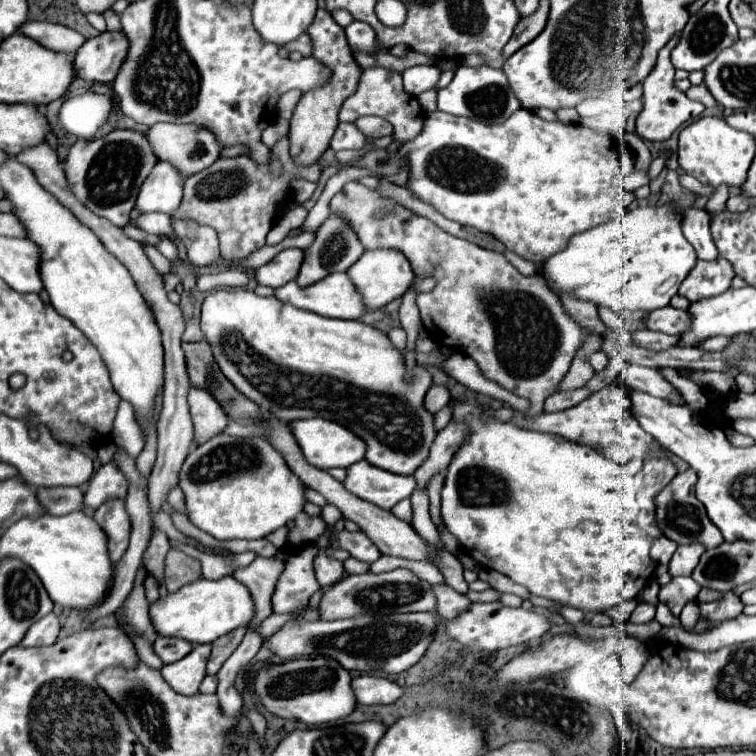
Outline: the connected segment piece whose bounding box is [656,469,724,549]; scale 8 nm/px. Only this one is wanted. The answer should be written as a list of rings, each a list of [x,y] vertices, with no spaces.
[[[694,469],[678,473],[674,477],[674,481],[656,497],[656,503],[658,503],[656,519],[658,519],[658,525],[664,529],[664,535],[674,539],[676,543],[684,545],[684,543],[700,541],[700,543],[704,543],[706,549],[712,549],[712,547],[718,547],[724,539],[722,539],[720,531],[710,523],[710,519],[704,511],[704,505],[696,499],[696,493],[692,491],[692,487],[696,487],[696,479],[698,479],[698,475]]]

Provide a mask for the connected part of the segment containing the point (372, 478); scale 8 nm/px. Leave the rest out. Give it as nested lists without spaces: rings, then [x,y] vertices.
[[[362,459],[348,467],[348,477],[344,485],[360,499],[370,501],[382,509],[392,509],[398,501],[412,495],[412,491],[416,489],[416,479],[410,475],[384,471]]]

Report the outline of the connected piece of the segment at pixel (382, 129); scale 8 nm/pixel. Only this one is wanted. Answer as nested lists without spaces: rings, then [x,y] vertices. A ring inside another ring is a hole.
[[[360,117],[356,119],[356,127],[360,127],[360,131],[366,135],[376,135],[376,137],[384,137],[384,135],[392,135],[392,125],[386,119],[380,117]]]

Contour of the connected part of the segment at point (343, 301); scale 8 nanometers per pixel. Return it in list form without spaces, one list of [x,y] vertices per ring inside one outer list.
[[[332,273],[316,283],[312,283],[312,287],[298,287],[296,281],[290,281],[286,283],[284,287],[278,287],[274,291],[274,295],[284,301],[284,303],[290,303],[298,309],[304,309],[304,311],[312,311],[316,315],[322,315],[322,317],[336,317],[336,319],[360,319],[362,313],[366,313],[366,307],[362,305],[360,301],[360,295],[358,291],[354,289],[352,281],[348,279],[346,273]]]

